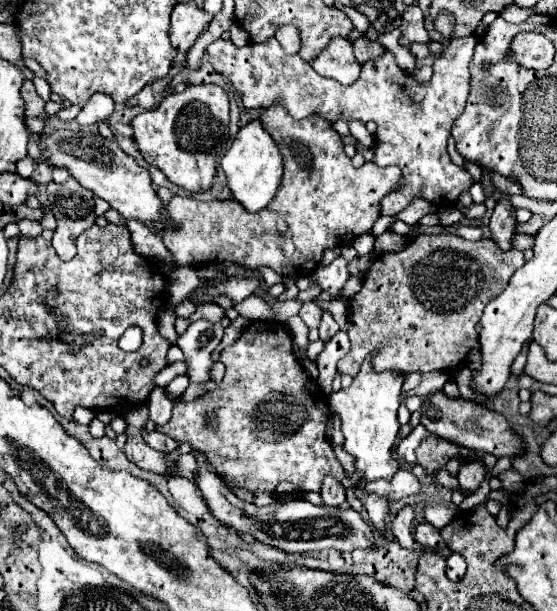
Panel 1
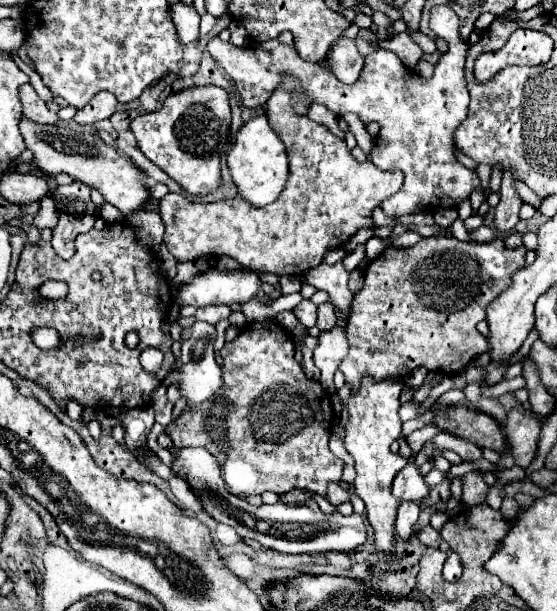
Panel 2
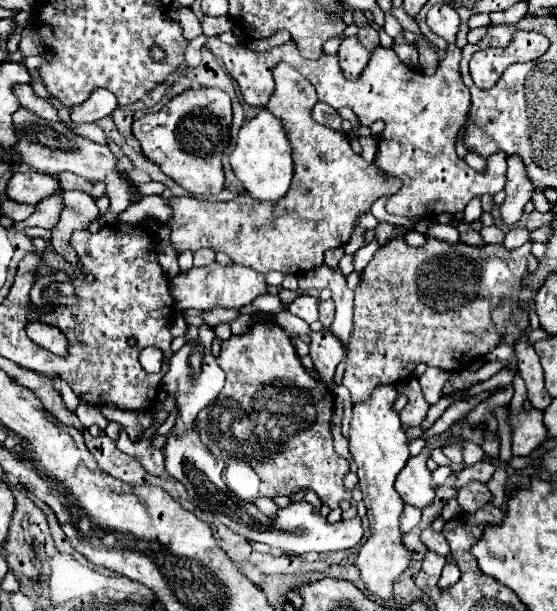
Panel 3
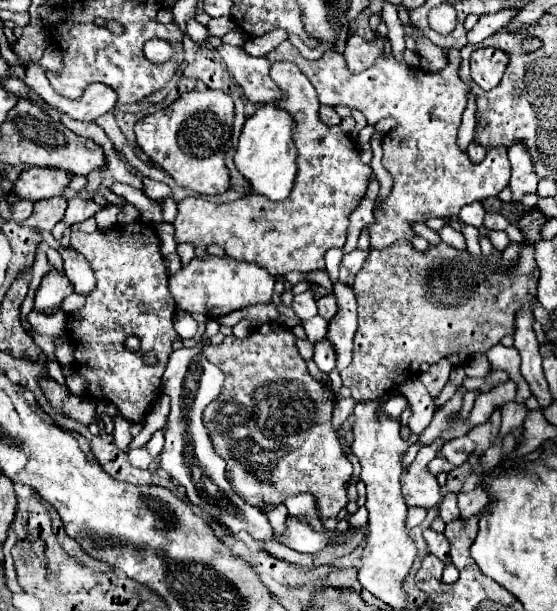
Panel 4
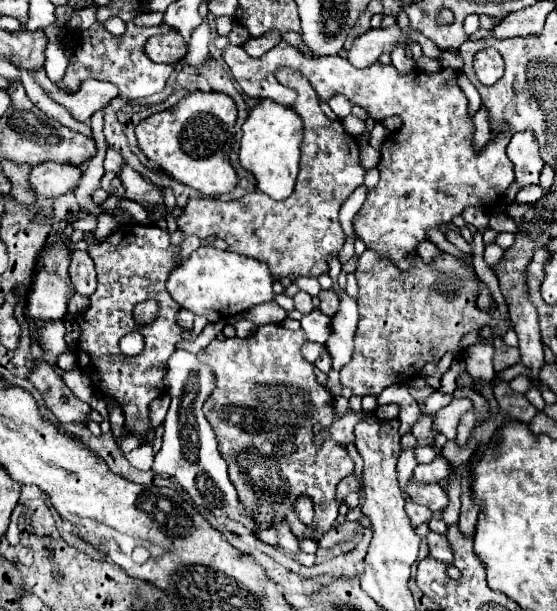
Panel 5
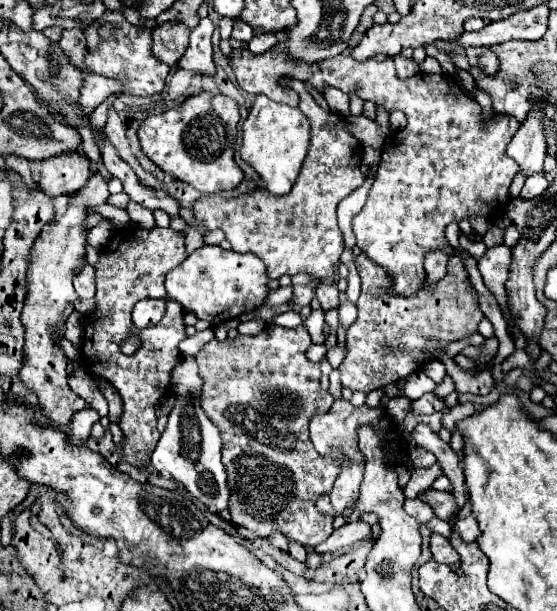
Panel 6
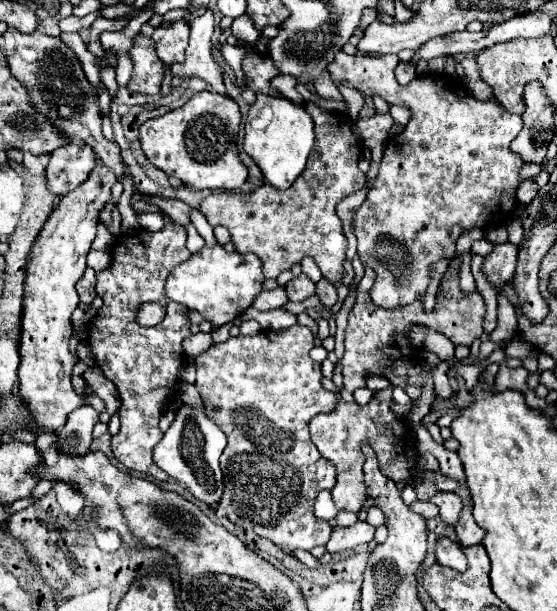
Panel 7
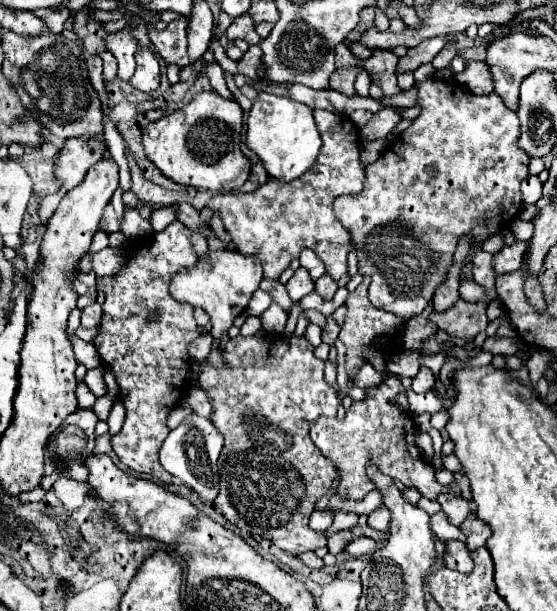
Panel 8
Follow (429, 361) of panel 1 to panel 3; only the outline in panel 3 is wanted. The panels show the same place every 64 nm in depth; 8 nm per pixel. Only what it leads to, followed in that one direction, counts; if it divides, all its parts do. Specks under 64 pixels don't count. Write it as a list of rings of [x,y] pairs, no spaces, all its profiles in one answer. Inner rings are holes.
[[[404,238],[382,246],[362,270],[362,284],[354,292],[354,330],[348,340],[348,358],[342,378],[342,384],[352,394],[352,402],[368,400],[370,392],[382,384],[406,380],[422,362],[446,372],[460,372],[476,358],[492,352],[500,344],[500,336],[490,318],[494,298],[502,298],[506,290],[504,282],[514,282],[514,292],[520,292],[520,280],[528,270],[528,254],[530,242],[516,250],[506,250],[504,244],[484,244],[478,248],[462,242],[448,244],[436,238],[428,238],[420,248],[408,246]]]

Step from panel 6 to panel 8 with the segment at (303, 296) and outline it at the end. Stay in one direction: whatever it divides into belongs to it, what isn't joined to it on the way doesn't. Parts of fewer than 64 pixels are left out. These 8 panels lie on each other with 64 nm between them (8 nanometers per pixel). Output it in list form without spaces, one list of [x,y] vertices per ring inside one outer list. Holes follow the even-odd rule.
[[[298,268],[298,270],[294,272],[294,276],[288,280],[286,290],[288,290],[288,294],[290,294],[290,298],[292,298],[294,302],[298,302],[302,296],[310,294],[310,292],[314,290],[314,282],[312,282],[308,270],[306,270],[306,268]]]

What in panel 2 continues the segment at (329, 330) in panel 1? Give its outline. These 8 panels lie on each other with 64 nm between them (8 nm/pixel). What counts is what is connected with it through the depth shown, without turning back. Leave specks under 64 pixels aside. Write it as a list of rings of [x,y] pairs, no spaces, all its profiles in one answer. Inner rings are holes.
[[[330,302],[318,306],[318,324],[316,324],[316,326],[320,328],[320,332],[328,332],[328,330],[332,330],[332,328],[336,326],[334,308],[332,308]]]

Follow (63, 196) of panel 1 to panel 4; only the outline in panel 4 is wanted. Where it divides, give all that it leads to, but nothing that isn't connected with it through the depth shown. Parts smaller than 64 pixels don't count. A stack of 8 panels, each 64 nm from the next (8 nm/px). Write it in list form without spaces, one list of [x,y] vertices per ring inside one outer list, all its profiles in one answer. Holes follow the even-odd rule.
[[[76,194],[70,196],[70,198],[68,198],[66,214],[64,214],[64,218],[54,226],[52,236],[54,236],[56,240],[62,240],[66,228],[70,228],[72,224],[78,224],[78,222],[84,222],[84,220],[92,218],[98,210],[100,210],[100,206],[98,206],[96,202],[84,200],[84,198],[80,198],[80,196],[76,196]],[[58,248],[62,260],[64,260],[64,270],[68,280],[74,284],[74,292],[78,294],[88,294],[96,286],[96,278],[92,268],[88,266],[86,258],[78,254],[74,248]]]

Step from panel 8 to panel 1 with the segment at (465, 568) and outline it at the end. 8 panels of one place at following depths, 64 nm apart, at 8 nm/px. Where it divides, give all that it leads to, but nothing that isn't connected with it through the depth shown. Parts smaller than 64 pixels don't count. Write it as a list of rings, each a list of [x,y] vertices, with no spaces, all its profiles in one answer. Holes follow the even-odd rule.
[[[424,522],[424,524],[418,524],[416,530],[414,530],[414,540],[426,548],[444,548],[444,540],[440,536],[440,530],[434,528],[432,524]]]

